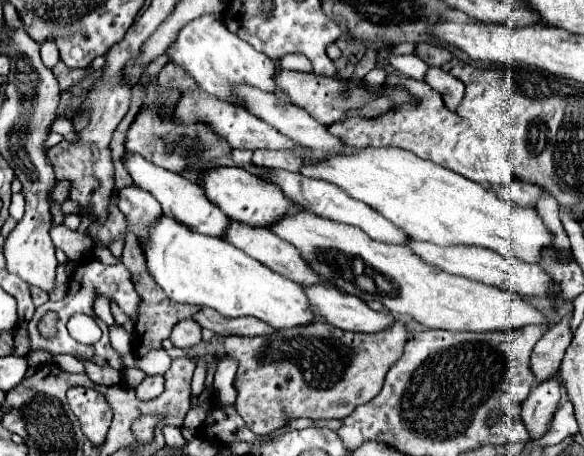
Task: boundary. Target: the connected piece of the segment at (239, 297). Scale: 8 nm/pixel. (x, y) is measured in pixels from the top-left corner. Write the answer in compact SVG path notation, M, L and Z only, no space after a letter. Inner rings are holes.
M160 215L146 231L146 237L136 239L142 247L150 275L172 301L212 307L228 317L258 317L274 329L290 329L314 321L306 293L300 285L264 267L224 239L200 235L166 215Z

